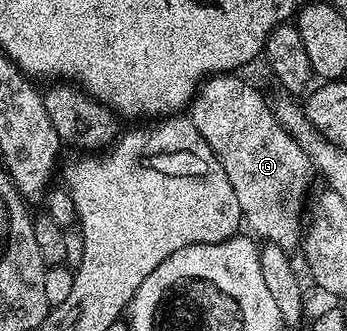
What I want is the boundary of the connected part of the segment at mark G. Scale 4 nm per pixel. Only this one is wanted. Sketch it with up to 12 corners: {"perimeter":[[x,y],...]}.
{"perimeter":[[241,75],[187,116],[227,171],[244,224],[286,251],[315,170]]}

